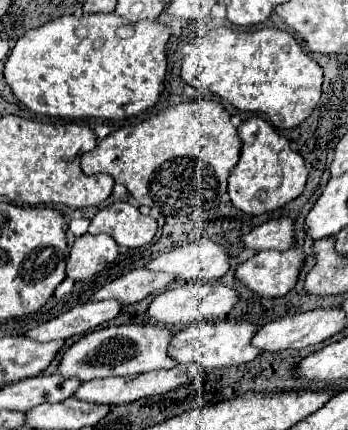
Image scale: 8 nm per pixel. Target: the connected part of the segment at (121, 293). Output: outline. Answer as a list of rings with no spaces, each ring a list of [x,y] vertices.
[[[137,268],[137,270],[127,272],[125,276],[119,276],[111,284],[99,288],[89,298],[89,302],[99,302],[99,300],[113,298],[121,306],[129,306],[129,304],[135,304],[135,302],[143,300],[149,294],[161,292],[171,282],[173,282],[173,278],[169,278],[169,274],[153,274],[145,268]]]

